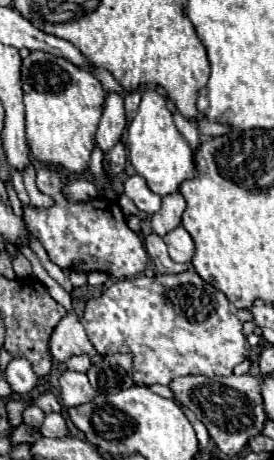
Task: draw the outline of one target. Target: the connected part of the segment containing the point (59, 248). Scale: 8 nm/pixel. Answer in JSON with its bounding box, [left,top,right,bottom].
[24,166,148,278]

